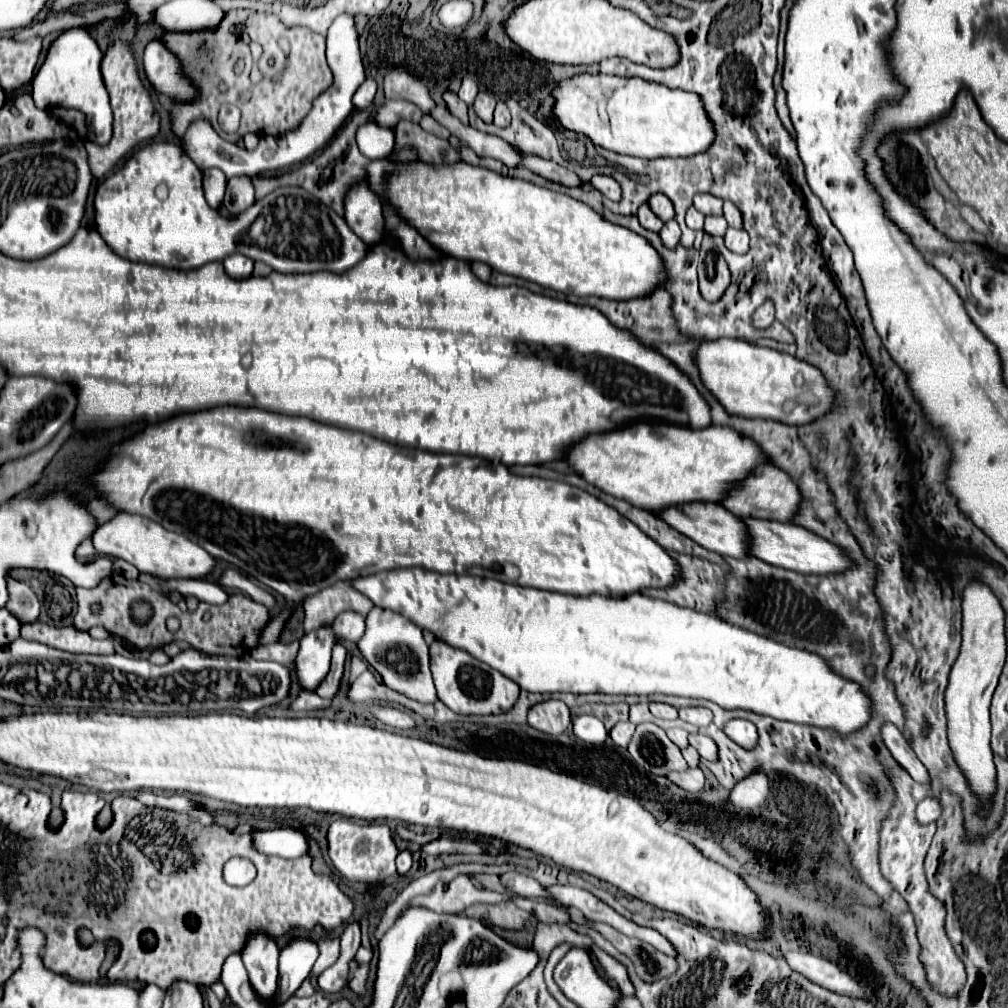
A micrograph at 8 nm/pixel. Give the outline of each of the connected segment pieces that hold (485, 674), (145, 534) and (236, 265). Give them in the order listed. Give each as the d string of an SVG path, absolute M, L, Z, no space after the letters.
M434 640L430 646L430 668L438 690L438 698L452 712L462 716L470 716L470 714L486 716L486 714L508 712L516 704L520 694L518 684L514 684L510 678L502 676L498 670L482 664L480 660L472 658L468 652L442 644L440 640Z
M118 512L112 520L102 524L94 534L94 548L108 558L122 558L134 564L142 574L150 574L160 580L170 578L204 578L216 568L216 560L198 544L182 534L162 528L144 516Z
M232 254L224 260L224 268L226 268L228 276L232 276L232 278L252 276L252 266L254 266L254 262L242 254Z

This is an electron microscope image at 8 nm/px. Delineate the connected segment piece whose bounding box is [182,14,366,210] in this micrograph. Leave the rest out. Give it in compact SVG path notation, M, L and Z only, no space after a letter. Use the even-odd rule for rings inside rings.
M342 14L330 24L328 36L326 36L326 58L328 58L328 66L334 74L334 82L326 92L322 92L318 96L318 100L314 100L314 108L310 110L306 120L302 120L302 124L294 132L286 132L278 137L261 136L256 150L248 152L246 148L240 148L240 146L220 138L206 120L194 120L190 124L188 132L182 136L182 148L194 160L194 164L198 164L198 168L204 170L204 196L214 210L218 210L222 204L224 190L226 190L226 176L228 178L242 176L242 174L254 176L260 172L300 164L314 152L322 150L330 142L330 138L336 134L336 130L342 126L346 116L350 116L350 112L354 108L352 96L354 96L356 88L366 80L362 58L360 58L360 48L358 48L358 32L356 32L352 16Z

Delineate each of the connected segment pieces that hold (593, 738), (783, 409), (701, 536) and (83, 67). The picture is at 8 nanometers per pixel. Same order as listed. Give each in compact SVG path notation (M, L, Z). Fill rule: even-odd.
M586 714L574 718L574 734L588 744L604 744L604 740L608 738L604 724L596 716Z
M718 338L718 340L706 340L700 342L700 346L694 352L694 360L700 370L702 384L720 400L720 404L730 412L732 416L746 416L746 418L772 418L780 420L792 426L808 424L828 412L832 408L834 392L826 386L826 380L822 372L808 362L802 362L790 354L776 352L770 348L762 348L756 344L748 344L744 340L732 340L732 338Z
M686 504L686 508L670 508L670 512L652 512L660 520L664 520L670 528L678 530L686 538L694 540L702 548L708 548L710 552L732 556L732 558L748 558L746 554L746 526L744 522L730 514L720 504Z
M70 28L50 44L44 62L31 82L31 95L38 108L62 106L62 108L74 108L84 112L90 128L86 140L98 146L110 142L112 120L114 120L108 92L100 76L100 60L102 60L102 52L98 44L90 38L90 34L84 28Z

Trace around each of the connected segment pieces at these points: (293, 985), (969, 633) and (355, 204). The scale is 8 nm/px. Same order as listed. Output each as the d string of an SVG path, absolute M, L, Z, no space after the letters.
M292 940L279 954L279 980L274 1006L286 1002L306 980L318 958L318 946L312 940Z
M970 582L962 596L962 644L960 654L950 670L948 686L944 692L944 710L948 720L948 744L954 754L954 760L958 768L964 772L966 782L974 796L980 800L978 816L986 818L992 810L992 798L996 794L996 766L994 766L994 754L990 748L990 700L994 694L994 688L998 684L1002 666L1006 660L1006 638L1004 638L1004 610L994 596L994 592L982 584L982 582Z
M360 182L354 192L346 196L346 222L350 230L368 246L374 246L384 232L384 216L378 196Z

